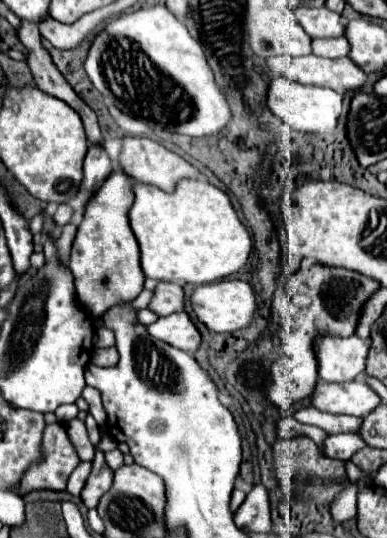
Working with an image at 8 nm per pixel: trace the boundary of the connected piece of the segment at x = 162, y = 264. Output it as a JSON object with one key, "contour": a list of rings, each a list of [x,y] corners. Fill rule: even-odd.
{"contour":[[[183,180],[175,192],[167,194],[151,184],[135,184],[135,202],[129,210],[129,222],[141,248],[141,268],[145,276],[175,284],[211,284],[237,274],[249,260],[253,240],[237,216],[231,198],[205,180]]]}

